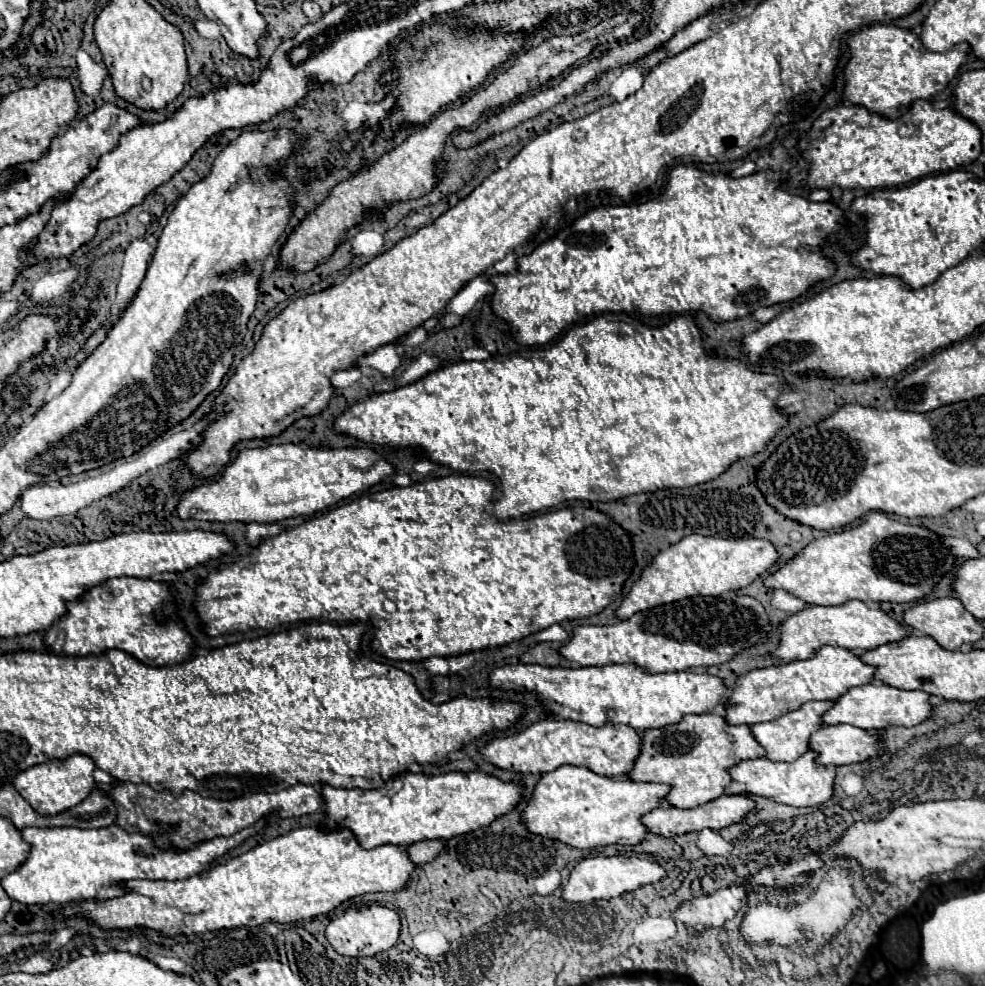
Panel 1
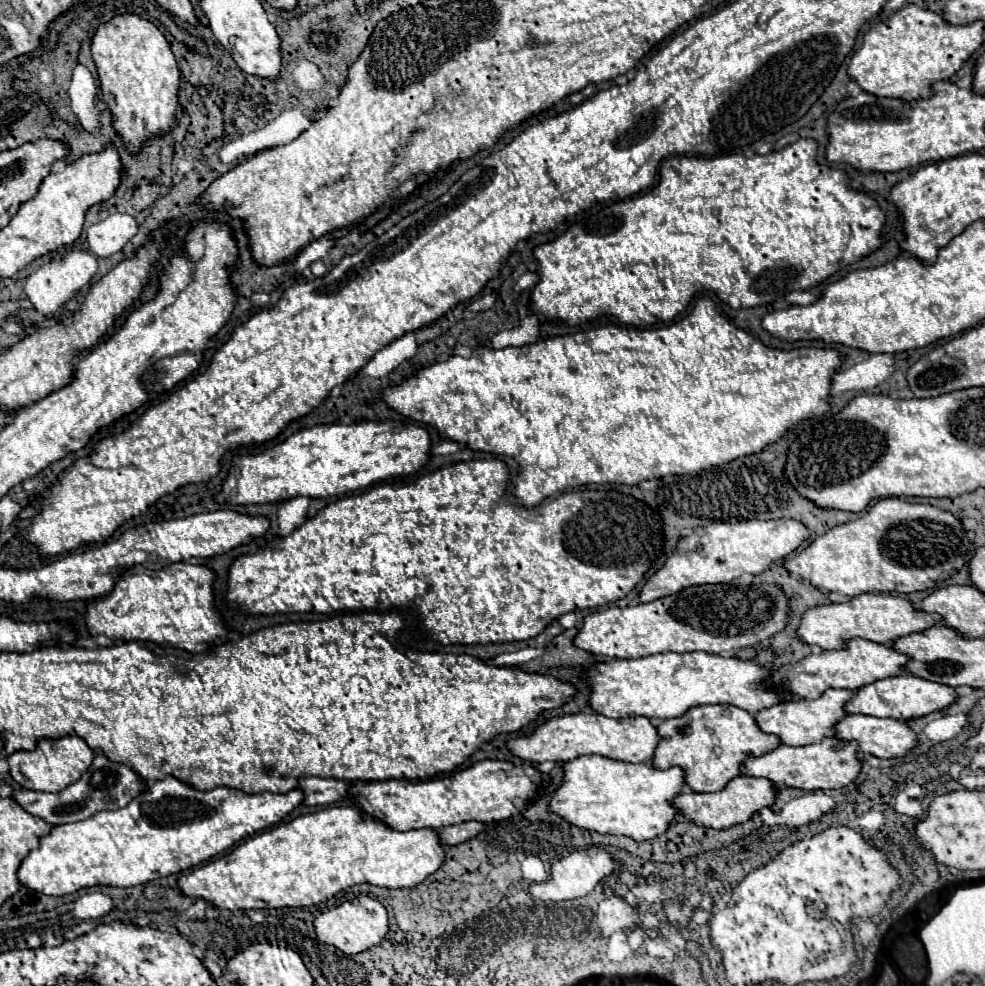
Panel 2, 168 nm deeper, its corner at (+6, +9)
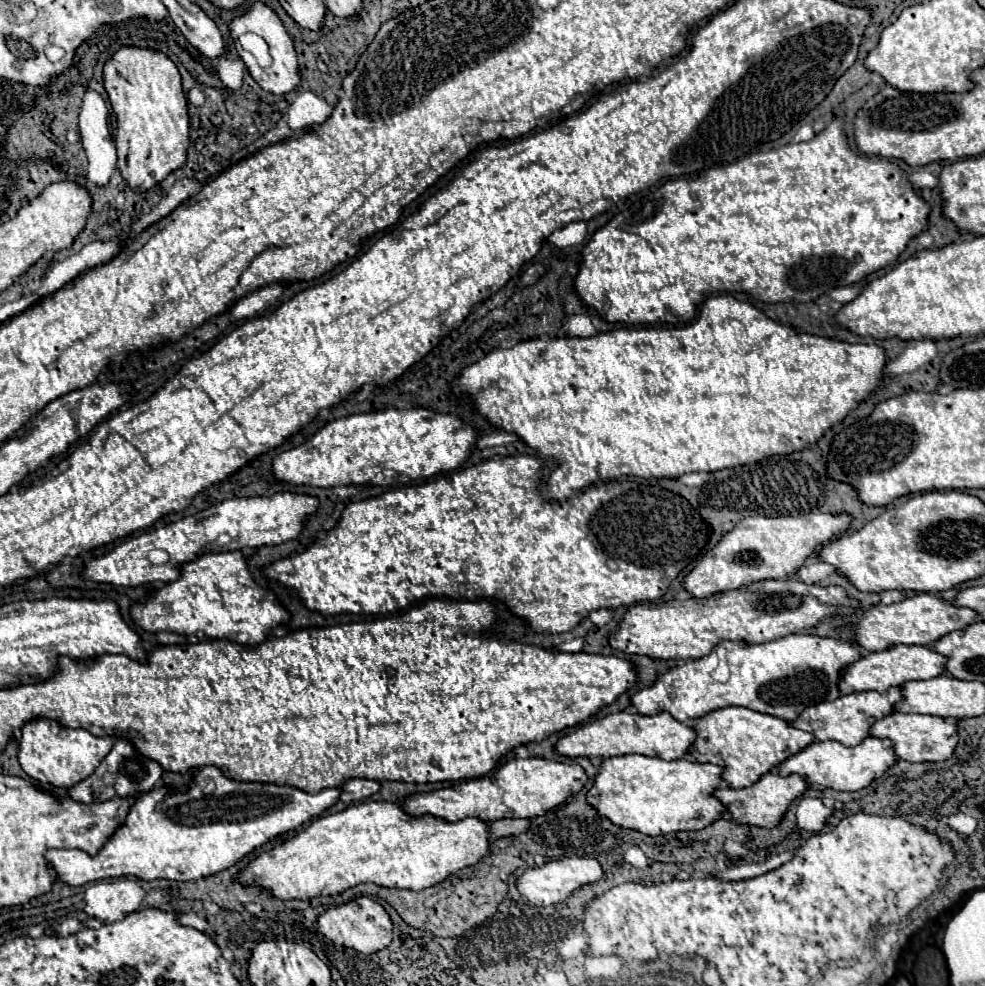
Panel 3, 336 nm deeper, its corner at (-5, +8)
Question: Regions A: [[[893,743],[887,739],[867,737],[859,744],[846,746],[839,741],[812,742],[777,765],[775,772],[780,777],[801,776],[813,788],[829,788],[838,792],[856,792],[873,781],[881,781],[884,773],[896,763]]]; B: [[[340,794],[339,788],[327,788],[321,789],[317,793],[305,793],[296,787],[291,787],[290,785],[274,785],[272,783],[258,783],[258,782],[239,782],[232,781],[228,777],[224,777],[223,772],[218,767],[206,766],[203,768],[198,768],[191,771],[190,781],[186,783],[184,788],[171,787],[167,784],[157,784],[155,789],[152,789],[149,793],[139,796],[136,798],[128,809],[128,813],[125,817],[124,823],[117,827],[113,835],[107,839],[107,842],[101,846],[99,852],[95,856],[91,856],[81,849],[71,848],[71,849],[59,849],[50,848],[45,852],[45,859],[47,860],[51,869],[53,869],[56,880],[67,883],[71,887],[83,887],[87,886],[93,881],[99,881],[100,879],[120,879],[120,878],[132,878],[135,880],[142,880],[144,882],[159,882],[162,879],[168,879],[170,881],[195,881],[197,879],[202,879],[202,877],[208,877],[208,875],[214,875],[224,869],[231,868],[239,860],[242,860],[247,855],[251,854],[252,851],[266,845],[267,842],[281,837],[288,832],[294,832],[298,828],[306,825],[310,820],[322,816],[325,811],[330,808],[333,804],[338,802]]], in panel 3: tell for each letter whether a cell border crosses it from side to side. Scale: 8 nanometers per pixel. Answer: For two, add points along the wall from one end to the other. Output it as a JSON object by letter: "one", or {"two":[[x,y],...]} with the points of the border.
{"A":"one","B":"one"}

